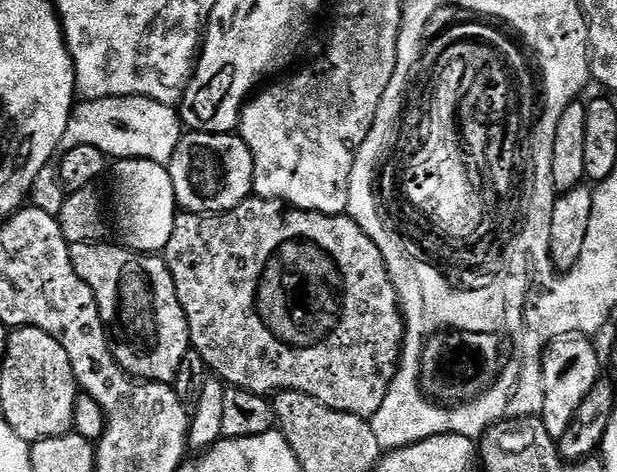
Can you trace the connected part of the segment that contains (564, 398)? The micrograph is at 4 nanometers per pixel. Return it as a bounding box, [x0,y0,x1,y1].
[540,334,601,438]

